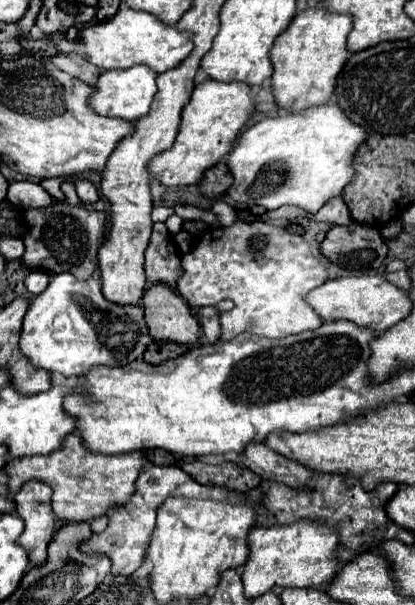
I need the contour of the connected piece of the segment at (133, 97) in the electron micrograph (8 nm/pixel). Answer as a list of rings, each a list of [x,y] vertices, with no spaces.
[[[136,64],[126,70],[102,72],[96,82],[96,92],[90,98],[90,106],[102,116],[114,116],[114,118],[124,118],[124,120],[136,122],[136,120],[144,118],[150,110],[150,102],[158,90],[156,78],[158,78],[158,74],[144,64]]]

